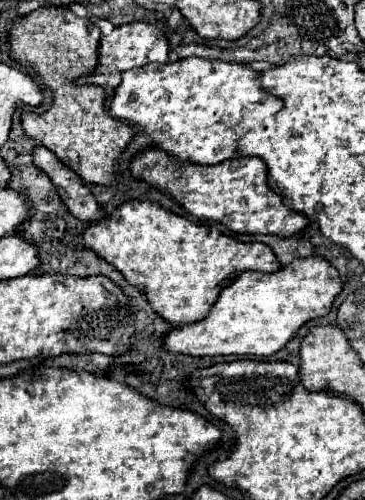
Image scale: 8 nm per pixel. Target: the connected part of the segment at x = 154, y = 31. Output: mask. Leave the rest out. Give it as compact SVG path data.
M130 22L130 24L116 26L112 34L100 38L100 44L98 44L98 66L90 74L76 78L76 86L96 84L96 86L116 88L120 84L120 74L122 72L126 72L130 68L136 68L136 66L144 66L144 64L148 64L148 59L149 62L166 64L169 62L169 51L170 46L166 41L166 36L164 36L164 24L162 22L154 22L154 24Z

